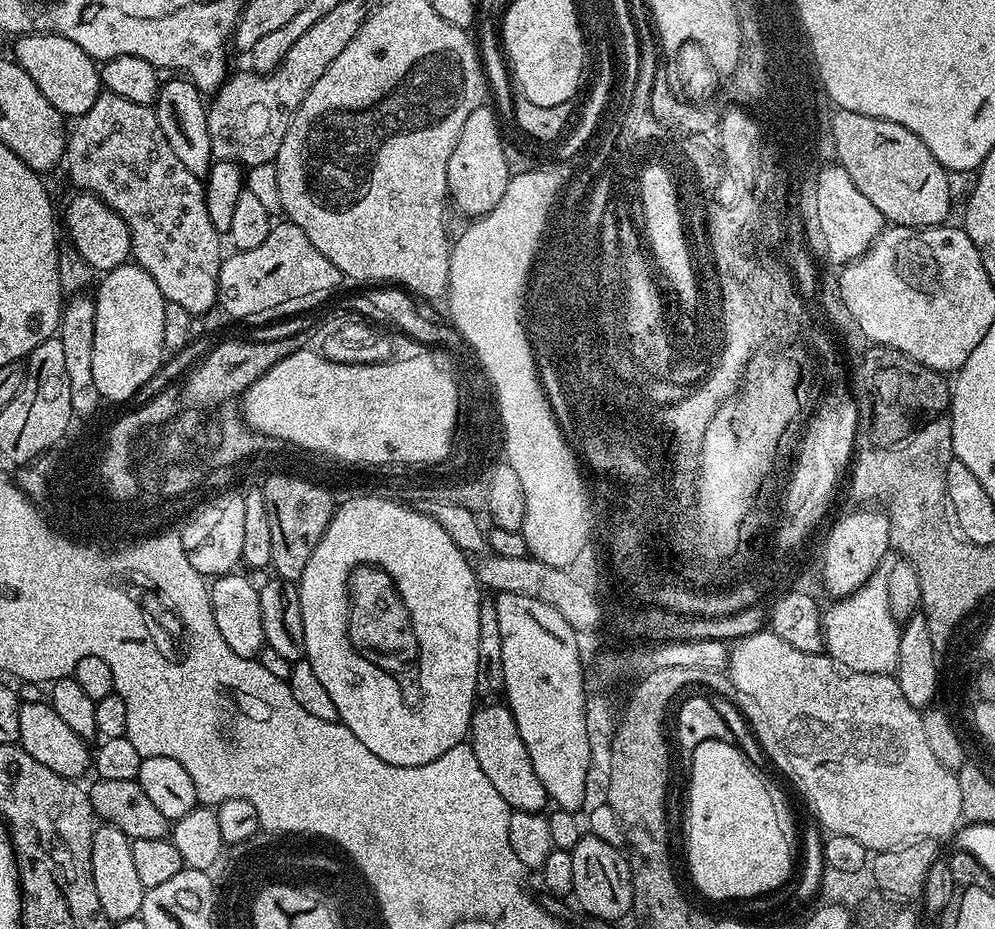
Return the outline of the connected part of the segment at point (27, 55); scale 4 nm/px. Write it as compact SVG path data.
M51 30L45 31L43 34L24 34L17 40L20 41L17 42L16 53L14 53L16 63L22 66L22 70L26 70L26 74L30 74L30 78L34 78L34 86L38 86L38 90L42 90L46 102L50 102L50 106L54 106L54 110L61 112L65 118L75 118L86 114L86 110L90 110L90 106L94 106L94 102L102 91L100 70L97 61L92 60L90 54L86 54L86 50L82 50L82 46L78 46L78 42L70 42L70 38L57 36Z

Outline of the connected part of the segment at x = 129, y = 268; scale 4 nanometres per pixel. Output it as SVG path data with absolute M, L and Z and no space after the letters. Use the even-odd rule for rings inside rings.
M134 262L113 268L103 277L100 289L94 292L96 301L96 317L94 318L94 383L98 386L98 394L105 401L128 400L135 397L144 384L164 364L166 353L163 346L162 322L166 303L162 290L158 290L158 282L146 274Z

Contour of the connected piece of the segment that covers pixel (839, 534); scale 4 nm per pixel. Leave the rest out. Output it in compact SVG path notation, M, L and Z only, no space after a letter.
M864 506L861 512L848 512L828 532L824 540L824 584L833 592L833 597L843 598L852 596L868 579L877 572L884 560L884 555L890 552L889 536L891 526L888 524L888 517L883 511L871 512L872 508Z

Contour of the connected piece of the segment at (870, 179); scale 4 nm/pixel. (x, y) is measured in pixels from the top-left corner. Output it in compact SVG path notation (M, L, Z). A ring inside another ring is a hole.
M845 108L831 113L834 146L836 157L840 165L850 174L850 182L878 206L878 210L884 216L885 221L902 228L939 228L945 223L944 220L952 212L952 184L948 169L943 168L930 154L926 142L918 138L906 126L898 122L890 122L882 118L874 118L866 114L851 112Z

